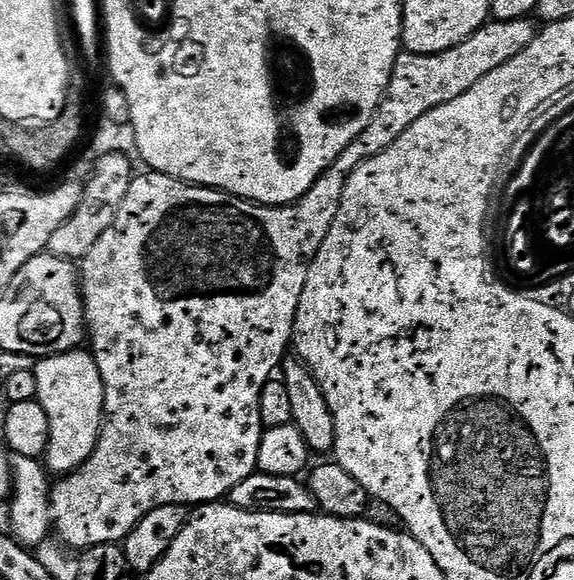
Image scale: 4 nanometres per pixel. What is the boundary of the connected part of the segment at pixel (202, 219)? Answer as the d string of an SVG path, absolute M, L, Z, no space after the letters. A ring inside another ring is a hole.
M527 18L525 20L517 20L516 22L500 22L499 20L491 19L480 30L476 30L476 34L472 34L460 46L452 46L452 50L444 50L440 54L416 54L415 52L407 52L405 50L398 53L396 62L392 66L392 74L390 81L386 87L386 92L382 95L382 104L378 108L373 118L366 124L364 134L360 134L360 138L356 138L352 142L352 146L348 146L344 150L344 154L340 154L340 158L336 158L336 162L332 162L332 166L318 179L312 186L312 190L308 190L308 194L304 194L294 204L283 204L281 206L271 206L268 204L256 204L253 200L242 200L238 196L230 196L226 192L222 192L219 188L204 188L200 184L188 184L184 180L177 180L171 176L165 176L153 170L146 170L135 175L133 182L128 186L128 198L124 198L124 203L120 205L120 210L116 214L116 222L112 222L112 226L108 226L108 230L104 230L104 234L96 241L96 246L92 246L92 250L88 250L88 254L80 261L80 287L82 289L82 308L86 312L86 326L88 329L88 344L92 349L92 355L96 366L100 370L100 378L106 387L106 412L109 413L105 417L102 425L102 433L98 435L96 446L92 450L90 457L85 460L75 472L63 475L62 480L53 485L50 490L51 514L53 516L53 531L57 534L64 543L70 548L81 550L91 548L92 546L100 546L101 544L117 544L125 541L127 534L134 529L145 516L152 510L156 510L160 506L172 506L180 504L183 506L197 506L200 504L212 504L221 501L223 498L229 497L230 492L236 486L240 486L240 482L244 482L244 478L248 478L256 471L258 466L258 455L260 454L260 438L264 431L262 419L260 418L260 390L264 390L264 386L269 380L281 369L282 361L287 359L288 349L291 347L294 339L294 323L296 322L296 310L300 306L300 294L304 294L304 282L308 282L308 274L312 262L316 258L316 254L320 250L320 246L324 246L324 238L328 238L328 230L332 230L332 222L336 222L336 210L340 210L340 202L344 198L344 186L348 182L348 178L358 167L364 162L368 162L368 158L372 158L376 154L380 154L384 150L388 150L388 146L392 146L392 142L396 142L396 138L400 138L400 134L404 134L404 130L408 130L408 126L412 126L412 122L424 118L424 114L428 114L428 110L436 110L436 106L444 106L444 102L452 102L452 98L460 98L460 94L464 94L464 90L472 90L472 86L476 86L476 82L480 82L480 78L484 78L484 74L492 74L492 70L500 70L500 66L504 66L504 62L512 62L512 58L516 58L516 54L521 52L533 42L536 35L535 21Z

